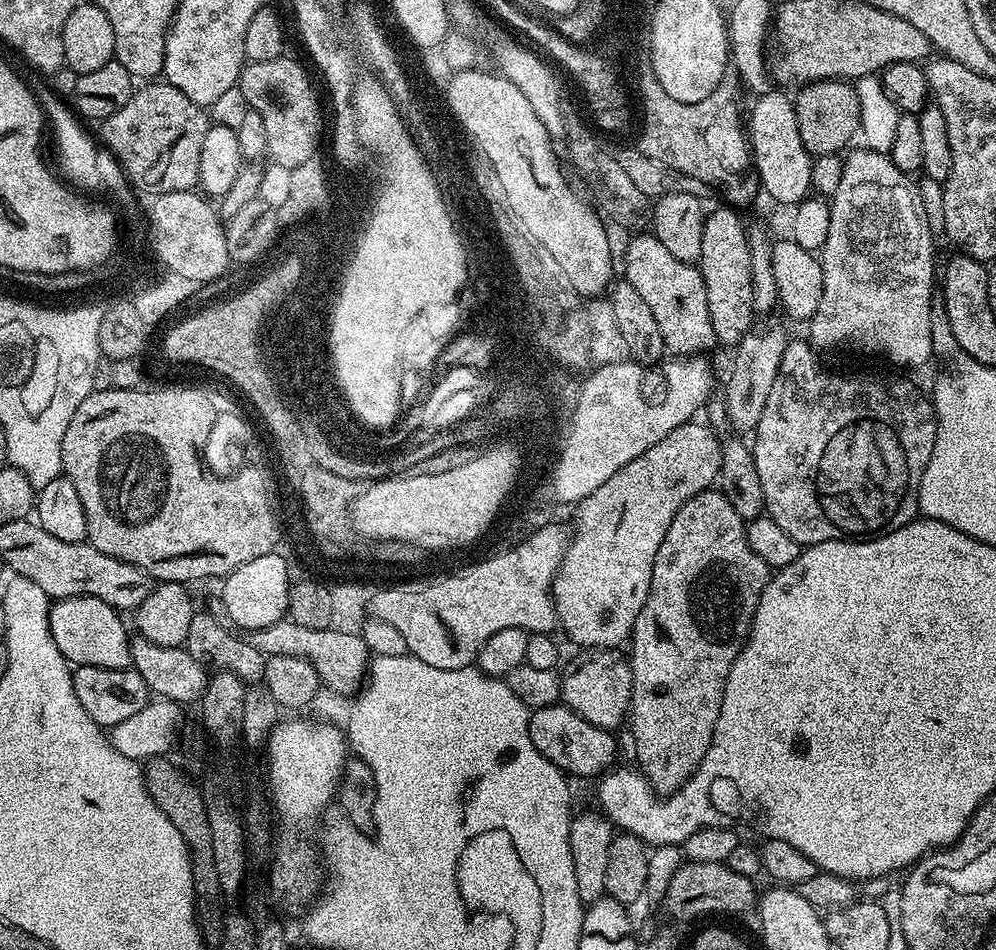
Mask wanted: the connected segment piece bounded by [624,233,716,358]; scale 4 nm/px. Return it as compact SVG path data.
M646 234L634 237L626 248L625 281L634 286L653 311L663 334L664 347L671 355L678 358L701 355L716 340L710 322L706 284L695 265L674 257L654 234Z

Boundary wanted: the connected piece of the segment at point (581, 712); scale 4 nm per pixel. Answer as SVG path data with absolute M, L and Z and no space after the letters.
M598 648L584 650L562 668L560 677L560 700L563 707L574 714L586 718L599 728L616 730L620 723L625 723L632 702L632 666L616 648Z

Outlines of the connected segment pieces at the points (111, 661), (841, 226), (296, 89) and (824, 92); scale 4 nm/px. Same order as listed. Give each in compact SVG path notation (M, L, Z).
M71 596L52 604L50 634L58 642L58 650L72 666L98 666L106 670L132 668L130 632L120 621L121 613L110 607L102 598Z
M867 146L859 147L853 147L843 157L842 178L838 186L830 193L830 234L826 234L826 242L818 253L822 265L822 302L818 302L818 310L812 315L807 325L807 328L809 327L807 339L820 350L853 344L856 348L865 348L868 352L877 352L878 355L885 356L892 364L905 364L908 368L920 368L928 359L931 361L934 356L931 348L930 304L934 295L932 287L935 284L937 287L938 284L938 264L936 268L936 244L934 242L936 240L927 222L926 209L923 206L922 194L917 181L912 181L914 179L909 173L899 169L889 155L875 152Z
M285 54L273 61L254 61L245 63L240 72L238 87L244 95L244 100L249 109L262 116L263 125L266 126L266 156L272 159L278 167L284 170L294 169L308 159L317 155L316 147L320 144L320 100L304 73L304 68L296 60L291 60L291 55Z
M833 78L813 80L797 92L800 93L794 96L794 103L798 118L798 134L802 134L804 149L813 158L843 153L853 143L851 140L856 140L861 131L859 96L855 87L843 79Z

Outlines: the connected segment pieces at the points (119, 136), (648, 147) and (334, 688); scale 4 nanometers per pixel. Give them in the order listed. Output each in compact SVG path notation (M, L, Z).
M148 82L145 88L137 87L131 98L114 114L110 114L99 125L99 139L105 148L120 161L129 183L137 193L149 192L155 198L162 194L190 192L199 185L198 161L202 159L202 141L210 126L210 116L201 105L190 102L182 90L167 82Z
M729 66L727 70L723 72L721 82L718 82L718 86L715 87L711 94L707 95L702 102L694 102L693 104L683 104L678 102L674 98L670 98L670 94L666 94L666 90L662 90L662 82L658 82L656 75L648 75L644 80L644 98L647 101L647 125L645 128L639 129L638 136L640 136L640 142L638 142L638 149L644 155L648 155L650 159L654 162L658 162L662 167L672 167L674 170L681 171L682 174L688 174L693 178L698 178L699 181L704 182L709 185L712 190L718 191L724 195L723 203L725 205L731 206L737 210L744 210L744 207L748 203L752 204L753 201L757 199L758 196L758 184L755 179L748 180L748 176L744 171L749 171L750 168L750 141L747 137L746 126L744 123L744 113L742 110L744 108L744 94L746 87L743 84L739 74L732 66Z
M285 618L265 628L251 629L246 639L250 646L254 646L254 650L258 650L258 654L266 658L296 656L299 660L309 661L318 674L321 685L340 696L351 697L359 693L370 667L370 653L363 635L359 631L343 632L339 626L310 630L310 626L302 626L291 618Z

